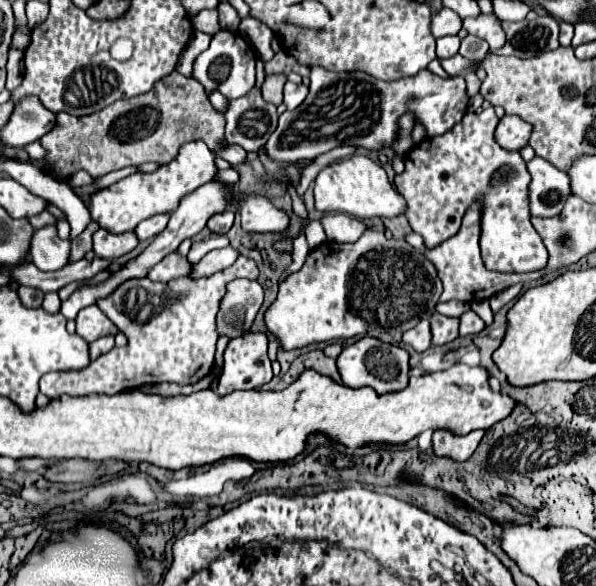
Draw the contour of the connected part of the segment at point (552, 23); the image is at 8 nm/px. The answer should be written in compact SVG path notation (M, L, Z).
M539 16L533 22L505 22L503 30L507 34L503 56L531 58L559 46L559 24L553 16Z

